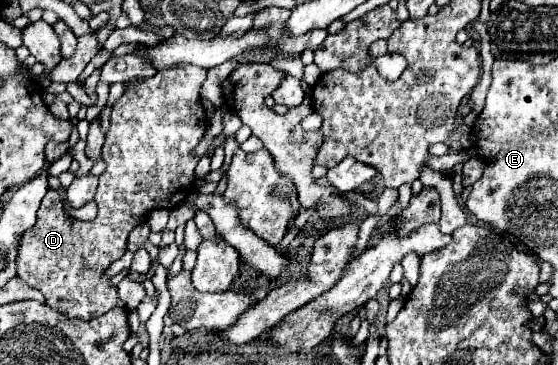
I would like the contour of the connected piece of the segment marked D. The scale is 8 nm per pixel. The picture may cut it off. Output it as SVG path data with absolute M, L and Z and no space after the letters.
M186 65L186 67L174 67L174 69L164 69L164 73L156 73L154 77L148 77L148 79L134 79L134 81L128 81L124 83L126 89L122 93L122 97L112 105L112 115L110 115L110 131L106 133L106 139L104 139L104 147L102 147L102 159L106 163L106 171L100 175L100 183L98 183L98 191L96 191L96 203L98 203L98 217L90 223L68 223L66 217L64 217L64 211L62 211L62 205L60 205L60 197L58 197L58 191L48 191L44 195L44 201L40 203L40 209L38 209L38 219L36 219L36 225L32 229L28 229L28 233L24 233L22 241L20 241L20 249L18 249L18 277L22 281L26 281L28 285L32 285L34 289L38 289L44 297L46 297L46 303L62 313L66 313L68 317L78 317L78 319L92 319L92 317L100 317L102 313L106 313L108 309L112 307L122 307L124 303L116 297L116 289L108 285L108 281L102 281L100 275L104 269L108 269L108 265L116 259L120 259L124 253L126 253L126 239L128 239L128 233L140 225L146 217L146 213L150 213L152 209L174 209L178 207L180 203L186 201L186 197L192 193L194 185L196 185L196 177L194 177L194 167L196 167L196 159L190 155L190 151L200 143L200 139L204 137L204 131L208 127L208 117L206 117L206 111L202 109L200 105L200 87L206 79L206 69L200 69L200 67L194 67L194 65Z

